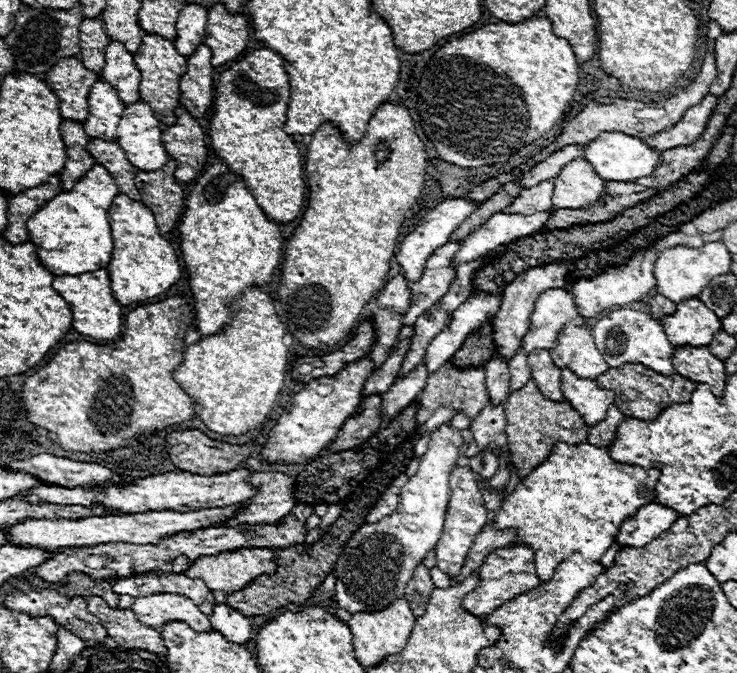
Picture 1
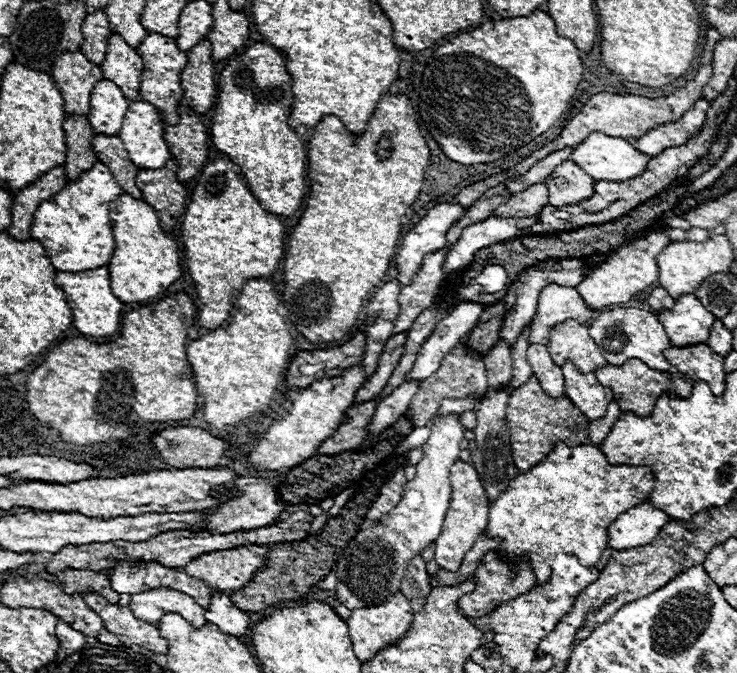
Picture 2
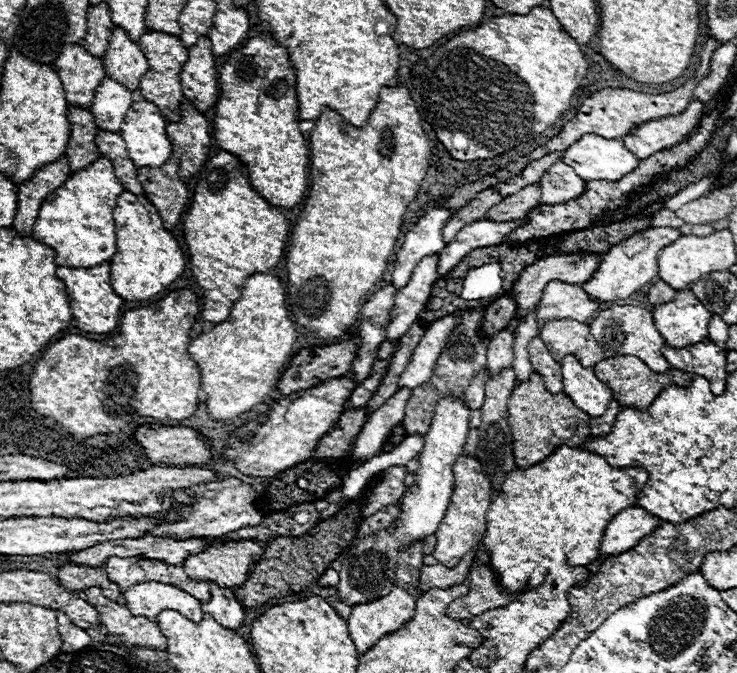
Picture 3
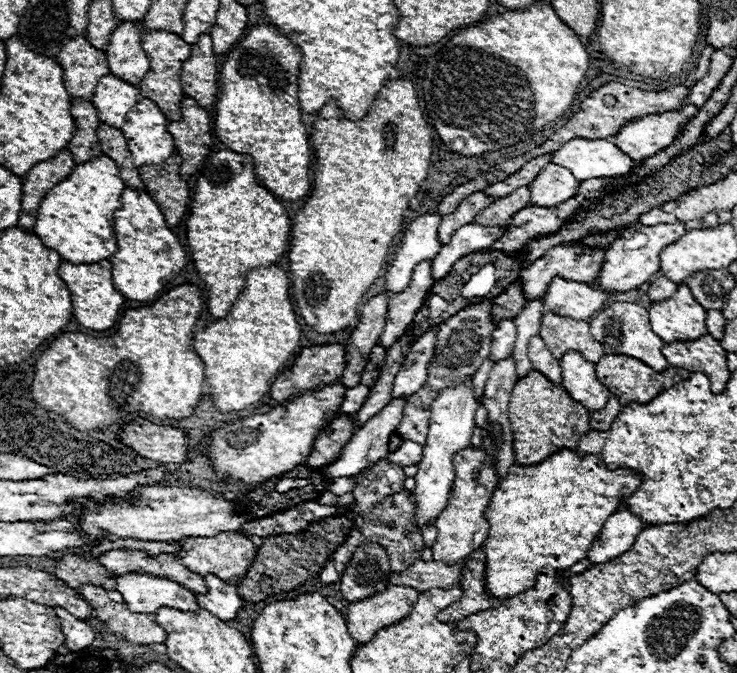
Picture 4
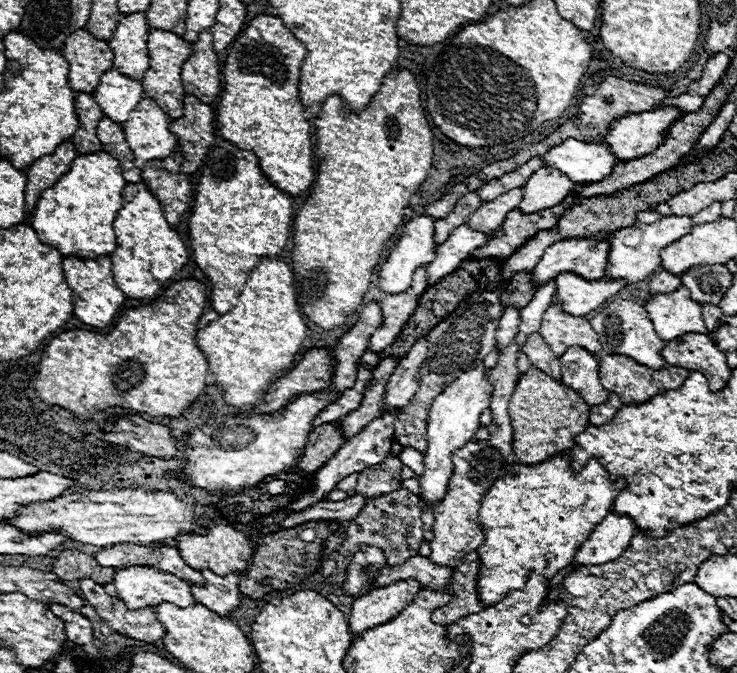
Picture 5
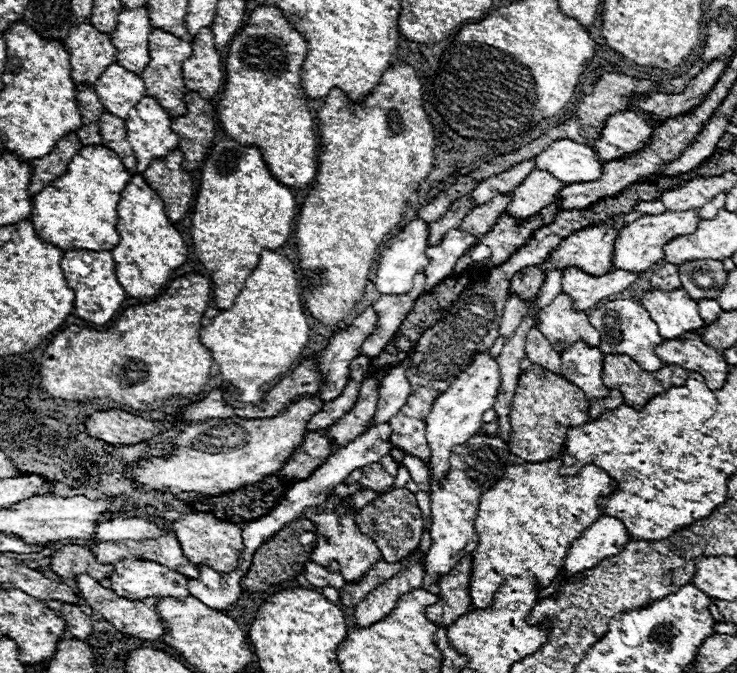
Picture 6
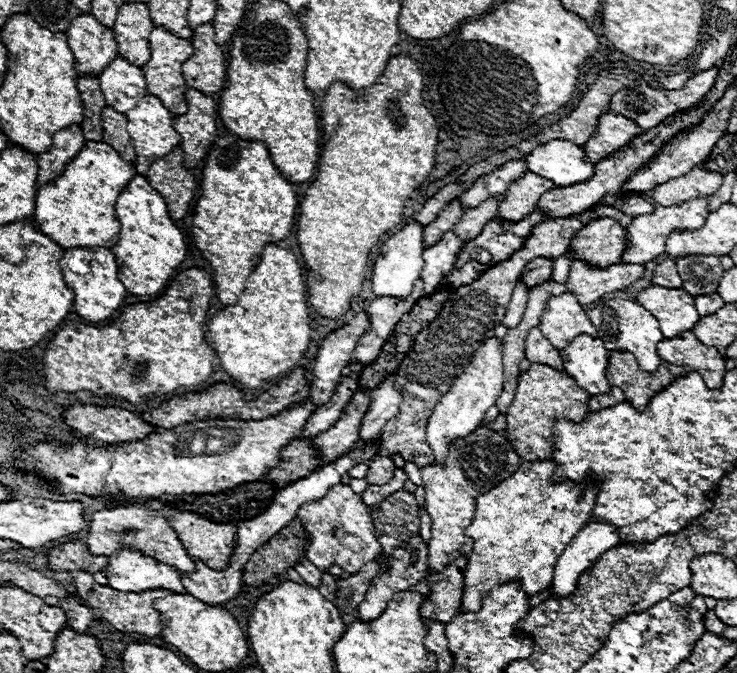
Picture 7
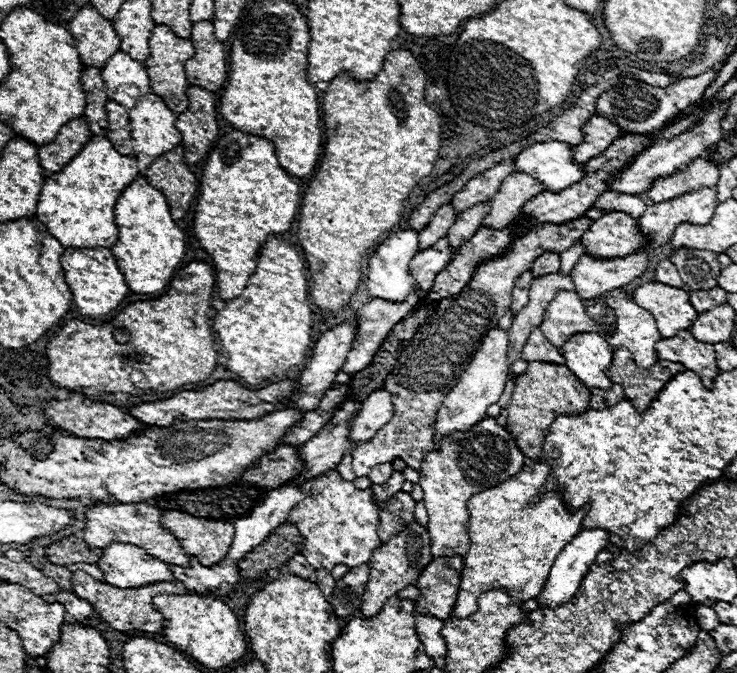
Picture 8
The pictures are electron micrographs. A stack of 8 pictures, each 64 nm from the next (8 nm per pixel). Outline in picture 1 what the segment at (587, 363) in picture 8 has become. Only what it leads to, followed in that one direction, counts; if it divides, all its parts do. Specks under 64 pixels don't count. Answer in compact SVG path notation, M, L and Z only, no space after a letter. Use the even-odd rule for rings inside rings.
M568 368L562 370L562 392L564 400L568 400L572 408L584 416L588 426L600 422L606 416L608 406L616 402L616 394L612 390L598 388L596 380L578 378Z

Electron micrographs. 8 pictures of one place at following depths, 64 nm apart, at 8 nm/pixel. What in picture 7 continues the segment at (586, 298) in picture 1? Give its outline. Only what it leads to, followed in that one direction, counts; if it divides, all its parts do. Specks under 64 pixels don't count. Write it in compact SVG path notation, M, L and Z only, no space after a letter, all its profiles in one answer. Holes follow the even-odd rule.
M702 196L700 200L688 200L688 204L678 204L678 206L658 206L654 212L638 216L630 222L628 226L628 250L622 256L622 262L632 262L632 264L646 264L654 260L658 254L664 252L666 240L674 230L696 230L702 228L706 222L706 216L710 214L708 210L708 200L710 196Z

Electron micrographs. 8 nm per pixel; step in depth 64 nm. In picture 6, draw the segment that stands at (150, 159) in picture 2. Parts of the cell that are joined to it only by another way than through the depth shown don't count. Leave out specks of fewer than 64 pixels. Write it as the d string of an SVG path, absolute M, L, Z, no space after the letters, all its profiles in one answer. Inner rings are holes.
M146 96L130 110L126 132L136 154L138 172L146 170L152 160L166 156L180 142L176 132L170 128L170 114L152 96Z

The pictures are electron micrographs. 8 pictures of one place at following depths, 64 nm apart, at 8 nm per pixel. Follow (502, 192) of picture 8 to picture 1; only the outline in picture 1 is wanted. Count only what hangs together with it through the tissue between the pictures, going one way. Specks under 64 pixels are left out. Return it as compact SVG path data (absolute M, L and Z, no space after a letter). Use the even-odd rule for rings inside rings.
M574 160L554 178L554 208L584 208L604 194L604 180L598 178L586 160Z

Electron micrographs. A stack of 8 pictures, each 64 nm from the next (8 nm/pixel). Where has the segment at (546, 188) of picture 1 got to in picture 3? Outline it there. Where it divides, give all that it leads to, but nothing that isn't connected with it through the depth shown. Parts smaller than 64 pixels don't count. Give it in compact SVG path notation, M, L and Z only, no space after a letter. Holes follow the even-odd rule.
M538 186L522 188L522 192L516 192L514 196L506 196L502 202L490 208L484 220L494 220L494 222L522 220L528 214L528 210L532 210L538 204L540 204L540 188Z

